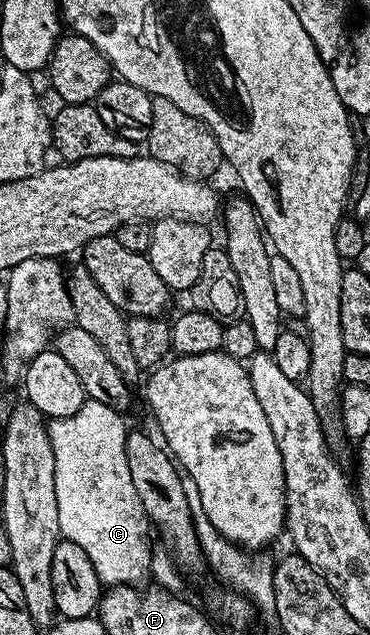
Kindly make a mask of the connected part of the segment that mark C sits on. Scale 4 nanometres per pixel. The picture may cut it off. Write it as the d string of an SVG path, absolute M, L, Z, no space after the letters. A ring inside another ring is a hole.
M86 399L74 416L50 419L47 426L56 461L56 505L60 513L61 538L80 545L80 549L88 553L92 569L96 569L99 581L107 588L142 585L151 574L152 524L144 513L144 505L140 505L140 497L136 497L136 485L132 485L126 456L128 426L122 419L125 419L123 412L108 409L108 405L100 405L95 399Z

